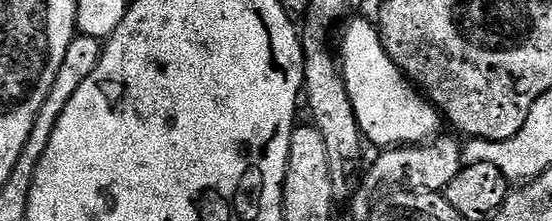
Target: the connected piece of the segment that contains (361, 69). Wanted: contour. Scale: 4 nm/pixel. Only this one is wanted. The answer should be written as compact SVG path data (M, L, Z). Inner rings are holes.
M363 17L351 18L349 22L345 24L345 27L347 27L346 32L344 32L342 35L342 55L340 51L340 66L342 68L342 79L346 83L346 88L348 89L348 97L352 101L352 109L356 113L356 121L360 125L363 136L365 136L365 138L369 140L369 142L371 139L371 141L374 142L376 146L378 146L378 149L393 149L399 145L421 145L427 141L433 140L435 136L437 136L439 132L441 132L438 130L440 130L441 127L444 127L443 116L440 114L438 108L435 107L429 99L423 97L420 94L418 88L415 87L414 84L411 83L405 75L403 75L402 70L399 69L399 67L390 60L390 58L388 57L388 53L384 49L384 45L382 44L382 42L380 41L380 37L378 36L377 26L375 26L375 24L371 22L371 20L369 23L368 20L362 18Z

